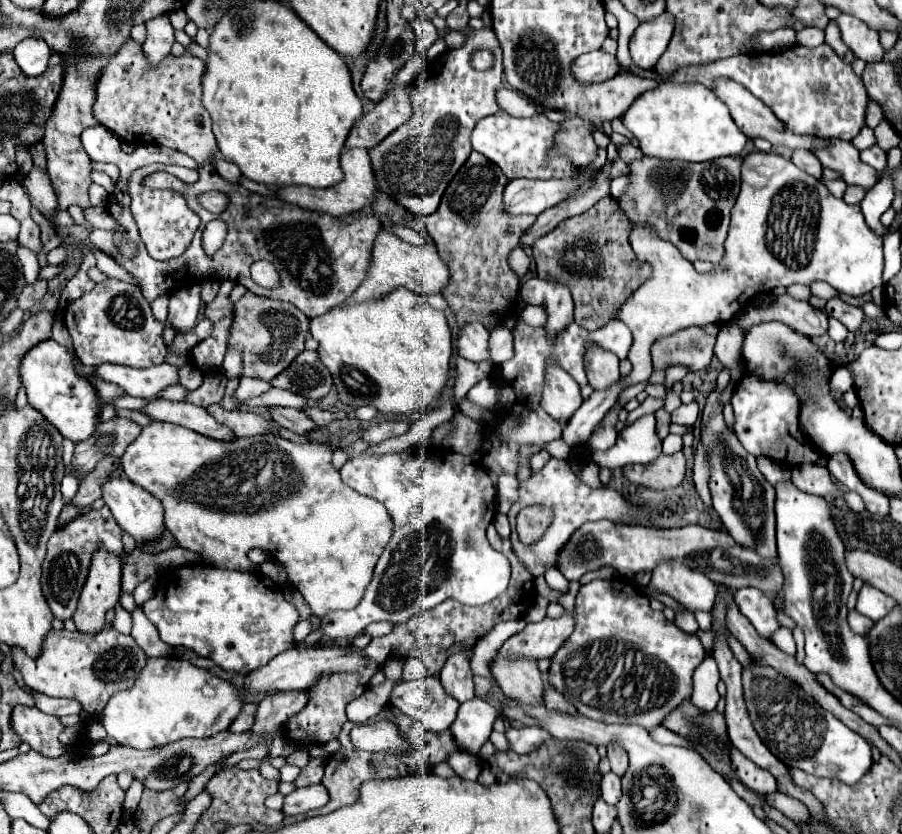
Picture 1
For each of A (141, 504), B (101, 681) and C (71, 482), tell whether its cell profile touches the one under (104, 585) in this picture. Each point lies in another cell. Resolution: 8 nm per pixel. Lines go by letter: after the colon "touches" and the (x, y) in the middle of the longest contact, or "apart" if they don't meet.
A: apart
B: touches (90, 634)
C: apart

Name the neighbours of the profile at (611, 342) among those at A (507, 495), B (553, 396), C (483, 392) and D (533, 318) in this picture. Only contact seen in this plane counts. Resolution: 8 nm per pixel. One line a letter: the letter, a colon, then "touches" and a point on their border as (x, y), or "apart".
A: touches (497, 487)
B: touches (545, 385)
C: touches (482, 405)
D: touches (530, 324)

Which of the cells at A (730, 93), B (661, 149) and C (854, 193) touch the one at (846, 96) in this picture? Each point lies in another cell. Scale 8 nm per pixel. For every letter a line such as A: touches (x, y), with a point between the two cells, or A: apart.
A: touches (766, 106)
B: touches (684, 83)
C: apart

